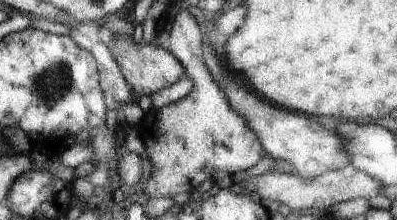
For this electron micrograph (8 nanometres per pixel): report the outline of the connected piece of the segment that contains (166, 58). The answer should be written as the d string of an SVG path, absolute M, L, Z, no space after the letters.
M114 34L110 36L114 36L114 39L112 41L109 39L109 48L113 51L120 73L130 89L132 89L135 97L150 96L154 92L158 92L159 89L175 84L183 77L185 71L182 64L168 50L144 42L133 43L130 36L123 37Z

